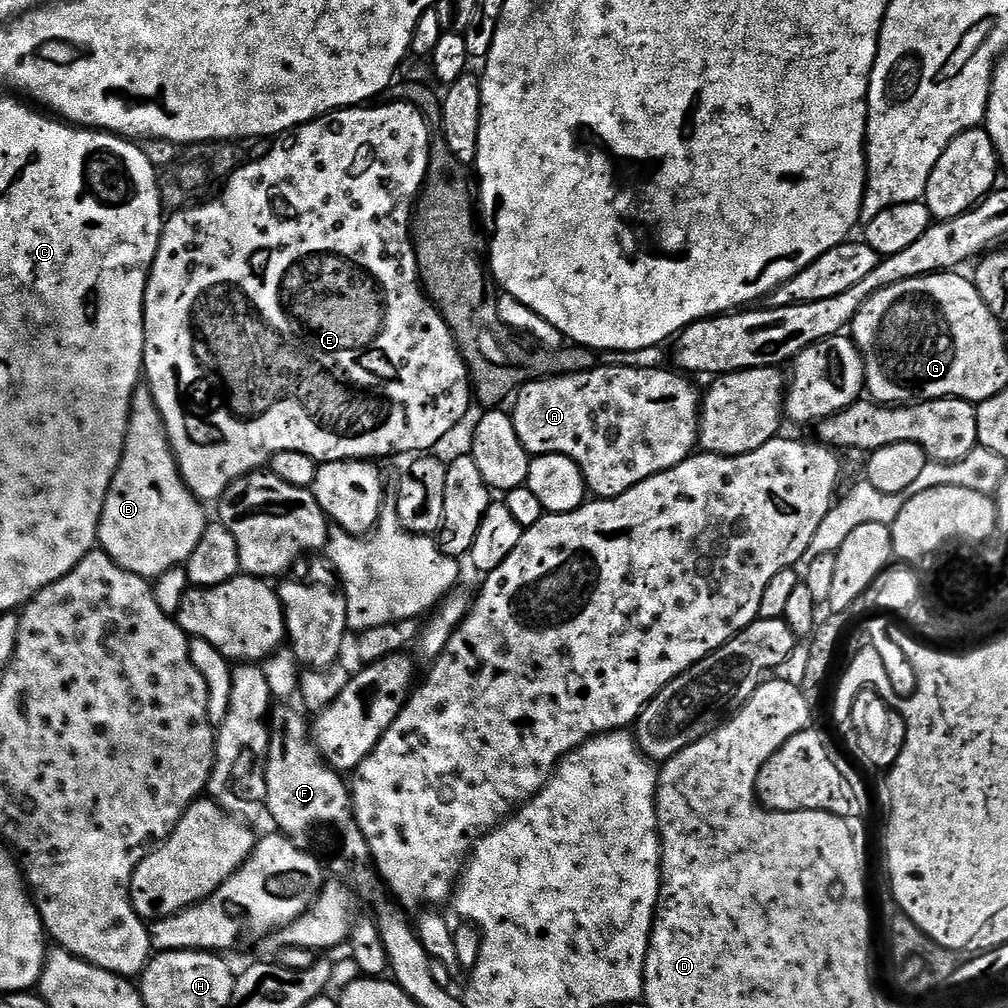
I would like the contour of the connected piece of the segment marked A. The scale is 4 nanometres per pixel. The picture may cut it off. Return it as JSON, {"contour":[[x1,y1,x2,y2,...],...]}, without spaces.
{"contour":[[597,366,590,372,574,374,573,376,553,376,546,380,531,380,530,383,525,384,523,388,515,393,514,401,516,400,516,405,510,408,514,430,518,430,518,438,522,442,522,446,528,451,529,457,545,456,546,454,569,456,582,470,584,481,587,482,589,493,593,497,601,500,609,500,618,494,626,494,626,490,638,486,638,482,642,482,646,478,656,476,659,472,665,472,681,464,683,460,693,455,694,449,698,444,698,437,700,435,700,410,702,407,701,393,699,391,696,393,696,388,688,381,691,379,687,375,677,374,675,371,672,371,673,373,666,371,663,367,608,368]]}

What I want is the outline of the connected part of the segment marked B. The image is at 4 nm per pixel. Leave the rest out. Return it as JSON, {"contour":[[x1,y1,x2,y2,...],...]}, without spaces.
{"contour":[[137,388,128,415,124,453,100,515,99,547,127,572,155,581,171,568,187,565,194,546,202,542,202,534,210,523,209,517,204,517,204,508,180,475,180,463,172,452,168,430,152,397,152,389]]}

